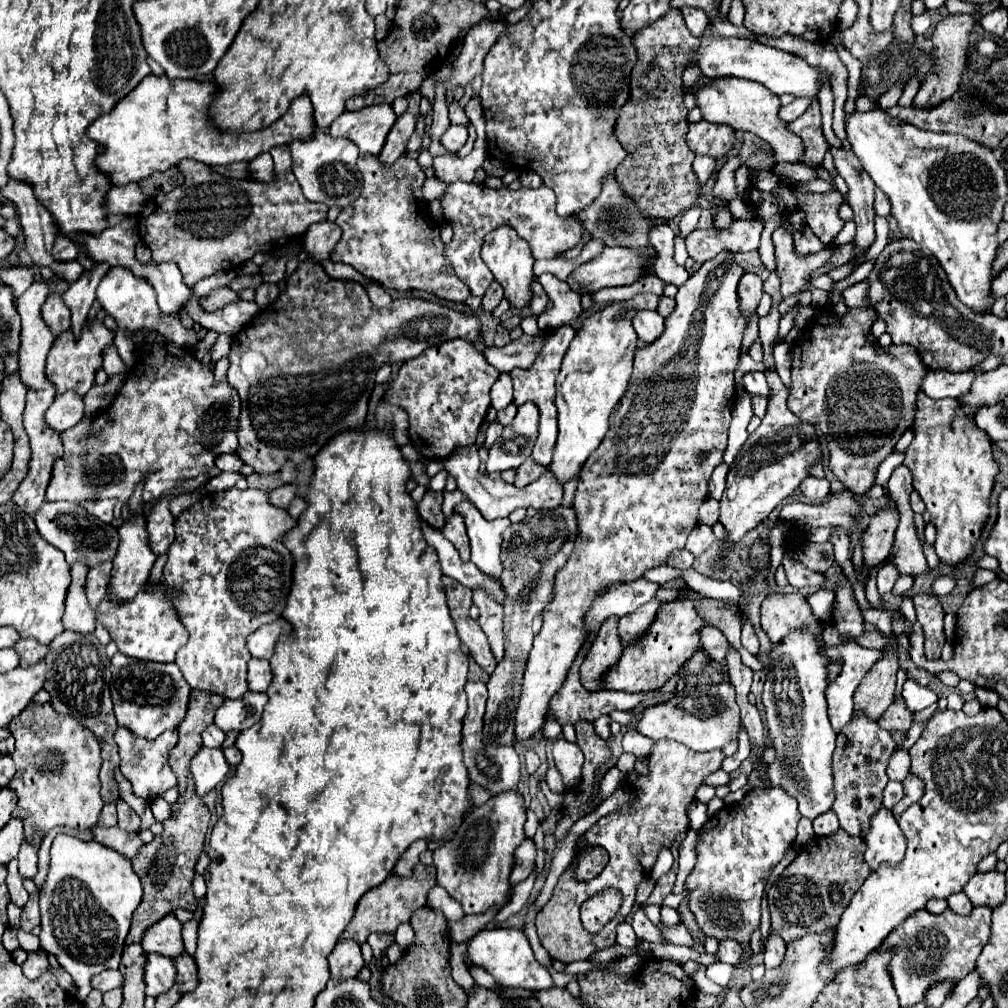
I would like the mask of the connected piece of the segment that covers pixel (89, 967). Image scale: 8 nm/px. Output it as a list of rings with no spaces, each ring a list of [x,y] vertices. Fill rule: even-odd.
[[[59,834],[53,840],[51,846],[51,868],[45,880],[45,886],[41,888],[41,932],[39,940],[45,952],[53,954],[57,962],[67,970],[73,978],[73,982],[79,988],[79,1000],[85,1002],[87,994],[91,992],[91,978],[107,968],[119,968],[123,942],[131,926],[131,916],[135,908],[139,906],[143,896],[141,882],[137,874],[133,872],[133,866],[129,860],[123,860],[117,852],[111,852],[111,848],[105,848],[103,844],[89,840],[83,842],[79,838]]]

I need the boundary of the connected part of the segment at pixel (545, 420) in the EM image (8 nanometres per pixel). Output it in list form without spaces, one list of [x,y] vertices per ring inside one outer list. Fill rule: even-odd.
[[[561,326],[561,328],[555,328],[545,332],[547,334],[547,344],[543,344],[543,352],[539,354],[539,360],[535,360],[535,364],[527,370],[521,370],[521,368],[515,368],[511,372],[511,378],[513,378],[513,402],[517,406],[521,406],[523,402],[533,402],[537,408],[539,408],[539,438],[537,438],[537,444],[533,448],[533,454],[531,458],[549,468],[549,464],[553,462],[553,448],[555,448],[555,442],[557,442],[557,408],[555,408],[555,378],[559,374],[559,366],[561,366],[561,360],[575,336],[575,328],[571,326]]]

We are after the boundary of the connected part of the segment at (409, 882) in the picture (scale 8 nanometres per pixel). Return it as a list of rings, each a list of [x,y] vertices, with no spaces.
[[[421,862],[413,868],[413,874],[409,878],[401,878],[401,876],[391,874],[383,884],[375,886],[367,894],[363,894],[351,922],[347,924],[347,928],[343,930],[339,940],[341,942],[343,940],[355,940],[357,944],[363,944],[371,932],[393,934],[399,924],[409,922],[411,912],[415,912],[415,908],[421,908],[427,902],[427,894],[433,886],[435,886],[435,868],[425,866]]]

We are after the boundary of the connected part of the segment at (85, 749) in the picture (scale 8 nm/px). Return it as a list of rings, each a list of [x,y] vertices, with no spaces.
[[[29,704],[19,714],[21,724],[11,724],[15,736],[15,752],[11,754],[17,772],[7,788],[11,788],[19,802],[13,818],[19,818],[25,828],[25,840],[31,844],[35,836],[45,838],[51,828],[67,826],[87,830],[97,824],[103,808],[99,768],[101,754],[97,738],[83,728],[75,718],[61,716],[49,704]]]

